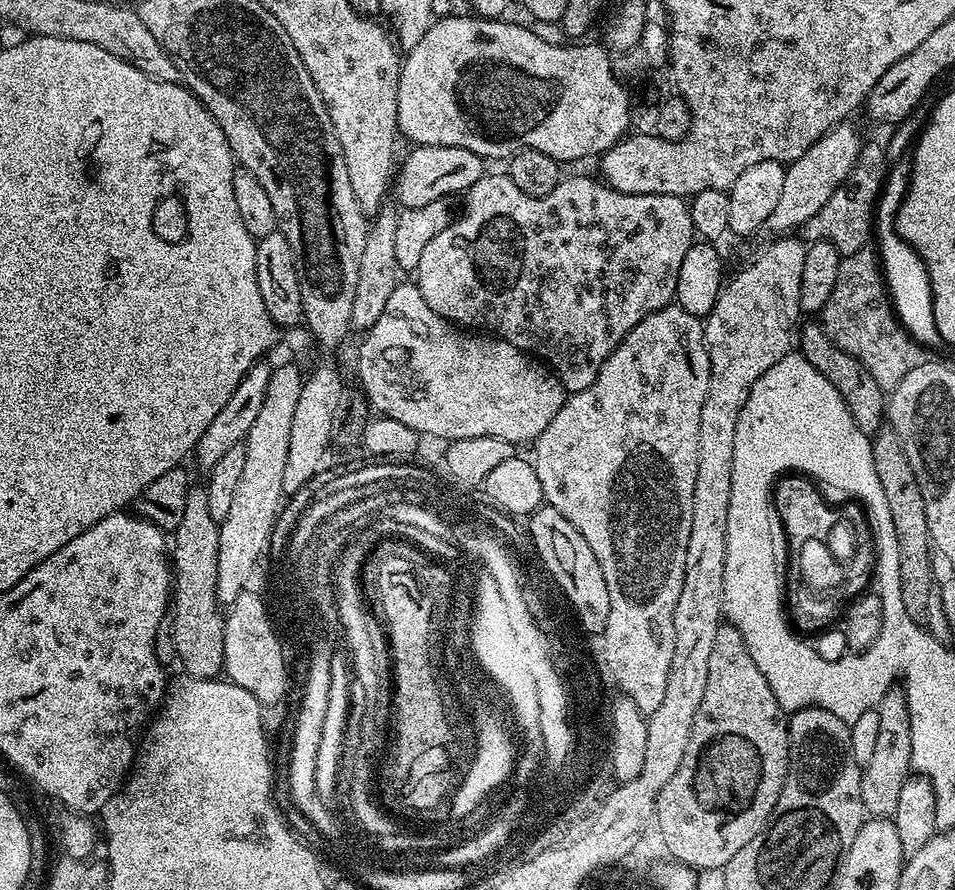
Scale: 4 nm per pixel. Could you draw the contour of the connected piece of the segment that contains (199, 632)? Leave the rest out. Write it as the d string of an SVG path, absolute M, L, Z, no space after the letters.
M193 484L187 492L185 511L182 514L181 521L178 522L178 526L172 533L170 544L170 560L174 571L170 624L172 620L172 642L183 667L181 668L183 673L203 680L215 679L223 671L224 665L224 616L217 598L219 541L219 521L210 515L205 487L200 484Z

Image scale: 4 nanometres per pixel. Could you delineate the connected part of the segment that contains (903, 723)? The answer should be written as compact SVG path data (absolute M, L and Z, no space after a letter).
M893 686L888 689L886 695L881 698L875 707L878 714L878 739L874 749L874 755L870 762L862 766L860 773L860 785L862 786L862 802L865 813L872 818L892 818L898 810L898 797L902 794L902 786L908 781L912 769L912 720L908 717L908 699L904 697L904 689Z

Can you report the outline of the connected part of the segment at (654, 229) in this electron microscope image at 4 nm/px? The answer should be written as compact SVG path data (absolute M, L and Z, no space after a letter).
M485 174L478 178L478 182L474 182L474 186L468 188L463 200L464 209L458 212L452 223L443 225L430 238L430 242L426 242L426 250L422 250L422 258L418 261L414 273L415 287L419 288L422 298L426 298L430 310L434 310L442 318L465 329L479 330L510 342L515 348L521 348L523 352L543 362L555 372L568 394L581 392L591 386L594 378L598 378L598 370L602 370L606 358L618 347L622 338L626 338L626 334L634 330L634 326L638 326L642 318L673 303L678 270L682 270L682 258L686 258L686 250L690 250L694 243L688 204L681 197L668 197L666 194L622 194L599 179L591 180L588 176L565 175L558 182L558 186L550 190L550 194L534 198L530 194L522 194L522 190L514 186L507 174Z

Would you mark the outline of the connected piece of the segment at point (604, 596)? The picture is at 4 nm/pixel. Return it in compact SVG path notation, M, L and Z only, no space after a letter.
M547 506L537 508L526 521L533 528L536 542L551 565L552 573L560 577L560 583L564 584L576 607L580 608L584 624L597 634L602 634L610 618L610 594L606 590L606 578L602 578L602 566L598 566L594 550L586 546L586 538L582 538L582 534L578 534L578 530L574 530L574 526L570 526L570 522L558 514L558 510Z

